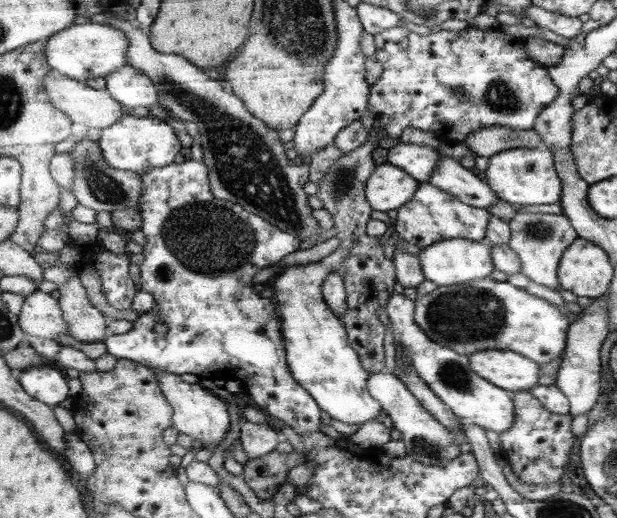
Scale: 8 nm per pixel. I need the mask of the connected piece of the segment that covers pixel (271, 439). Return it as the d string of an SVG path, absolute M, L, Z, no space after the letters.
M252 421L240 423L241 449L248 459L257 459L267 453L273 453L281 440L281 433L277 433L269 424L258 424Z

